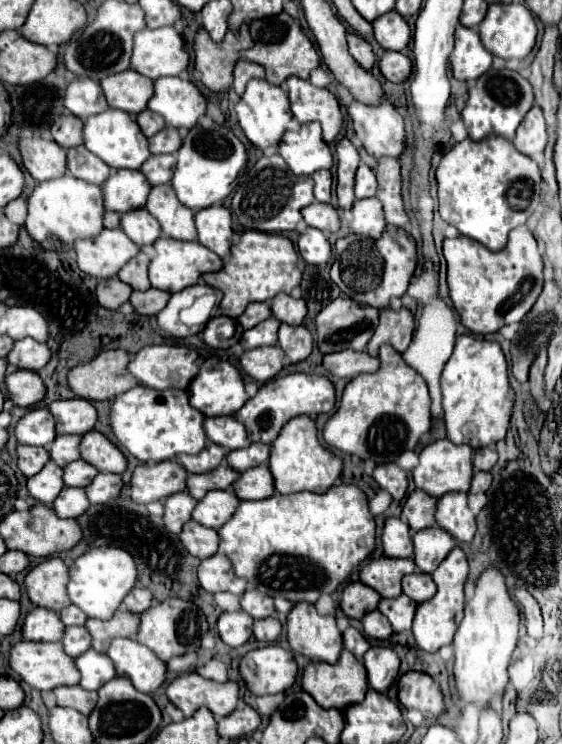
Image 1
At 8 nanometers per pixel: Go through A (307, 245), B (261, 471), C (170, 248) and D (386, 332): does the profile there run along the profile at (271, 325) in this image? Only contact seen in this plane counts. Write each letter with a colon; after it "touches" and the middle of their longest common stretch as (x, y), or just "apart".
A: apart
B: apart
C: apart
D: apart

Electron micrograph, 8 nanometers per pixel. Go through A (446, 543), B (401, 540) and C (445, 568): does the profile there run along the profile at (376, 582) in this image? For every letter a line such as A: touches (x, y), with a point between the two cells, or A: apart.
A: touches (414, 562)
B: touches (397, 557)
C: apart

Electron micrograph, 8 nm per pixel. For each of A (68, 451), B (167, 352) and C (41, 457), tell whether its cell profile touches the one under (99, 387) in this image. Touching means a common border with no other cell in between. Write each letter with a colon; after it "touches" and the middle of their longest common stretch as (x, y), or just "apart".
A: apart
B: touches (129, 372)
C: apart

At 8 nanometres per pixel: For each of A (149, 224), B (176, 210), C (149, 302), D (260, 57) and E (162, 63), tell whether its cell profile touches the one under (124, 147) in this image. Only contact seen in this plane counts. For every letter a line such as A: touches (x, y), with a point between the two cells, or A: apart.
A: apart
B: apart
C: apart
D: apart
E: apart

